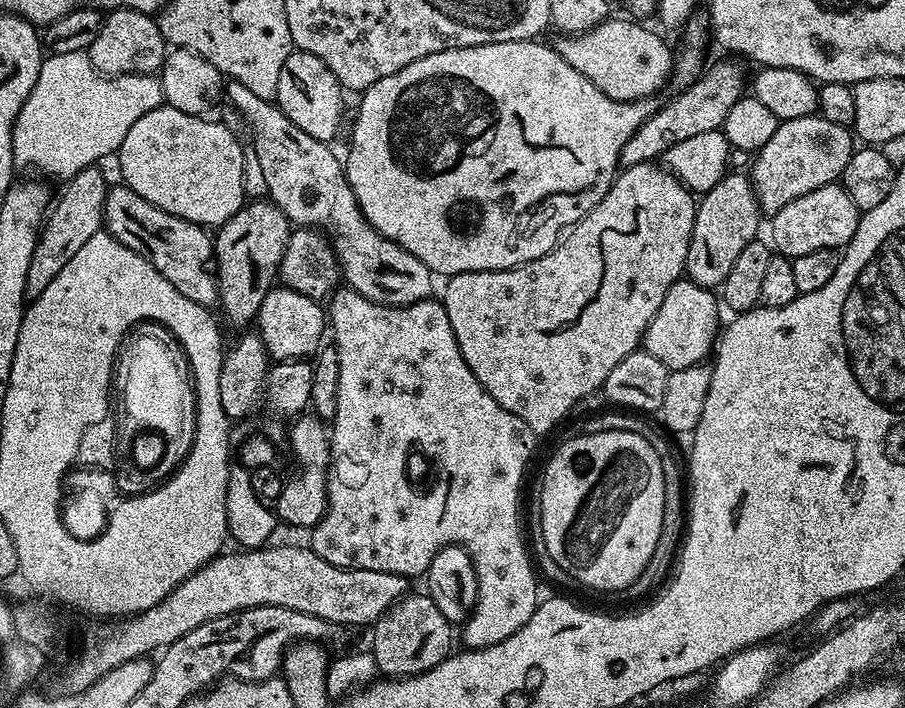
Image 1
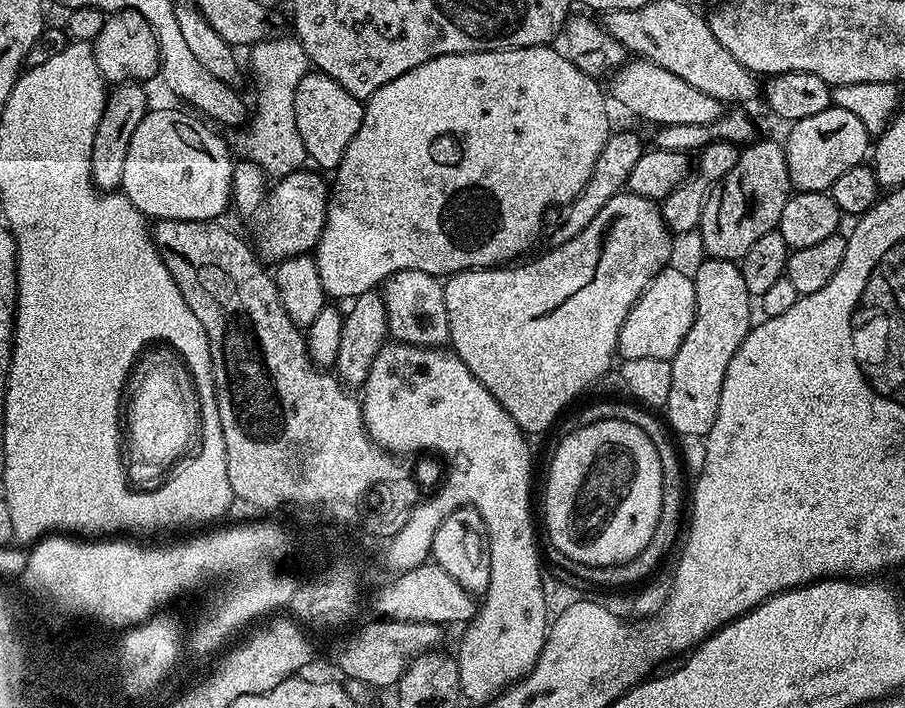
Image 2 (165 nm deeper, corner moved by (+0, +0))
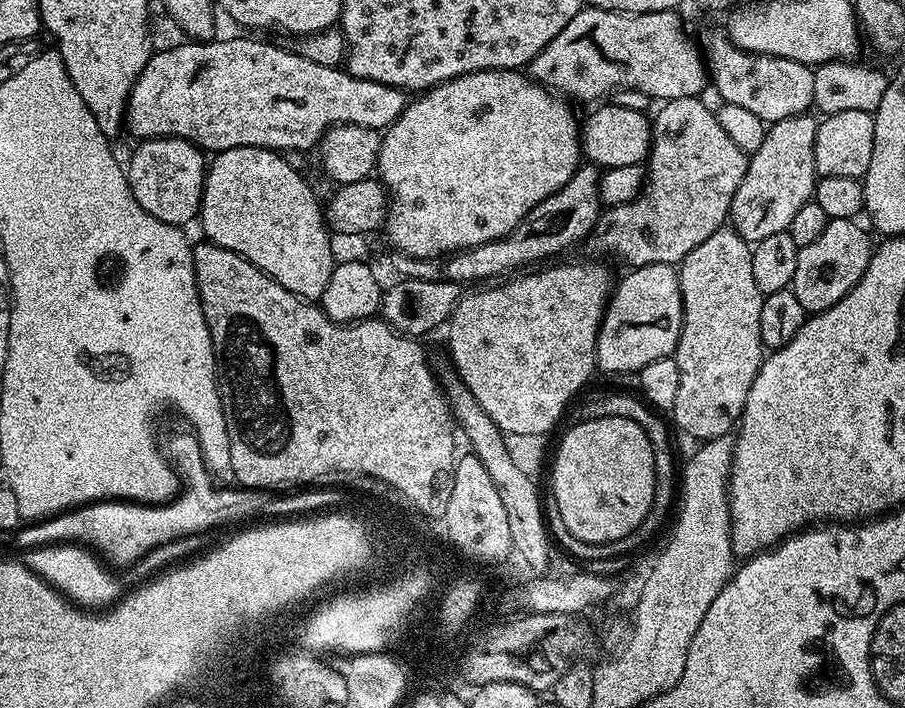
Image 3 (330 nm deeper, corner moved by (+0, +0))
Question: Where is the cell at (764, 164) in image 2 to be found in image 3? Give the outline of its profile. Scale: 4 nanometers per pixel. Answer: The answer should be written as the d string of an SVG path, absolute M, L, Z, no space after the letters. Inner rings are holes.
M812 114L773 120L767 125L762 146L758 146L758 150L748 156L746 174L734 190L728 215L732 231L747 240L749 245L758 243L762 238L770 238L770 234L775 232L787 232L790 222L794 222L794 214L798 214L798 210L802 210L802 206L813 199L818 179L814 166L814 138L817 127L817 117Z

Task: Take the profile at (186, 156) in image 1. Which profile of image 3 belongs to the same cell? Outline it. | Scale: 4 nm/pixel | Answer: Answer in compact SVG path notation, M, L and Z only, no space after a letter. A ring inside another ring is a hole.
M153 136L150 140L140 140L137 145L128 164L126 160L126 171L138 206L167 224L188 226L191 220L193 223L204 193L205 153L181 136Z

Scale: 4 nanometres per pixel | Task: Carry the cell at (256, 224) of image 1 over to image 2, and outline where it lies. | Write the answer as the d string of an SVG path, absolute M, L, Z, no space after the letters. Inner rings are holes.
M301 170L285 177L277 179L267 189L266 195L259 208L254 213L256 219L256 244L254 240L254 251L261 261L279 262L287 260L289 256L302 256L311 253L316 247L317 241L324 229L326 214L328 213L328 198L330 195L329 181L324 181L319 171Z

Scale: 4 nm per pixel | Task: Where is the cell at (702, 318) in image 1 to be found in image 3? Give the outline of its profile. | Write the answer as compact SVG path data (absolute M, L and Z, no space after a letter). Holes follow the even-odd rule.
M647 264L628 270L611 289L596 335L596 366L604 372L639 373L646 362L675 353L684 321L680 274L670 264Z

